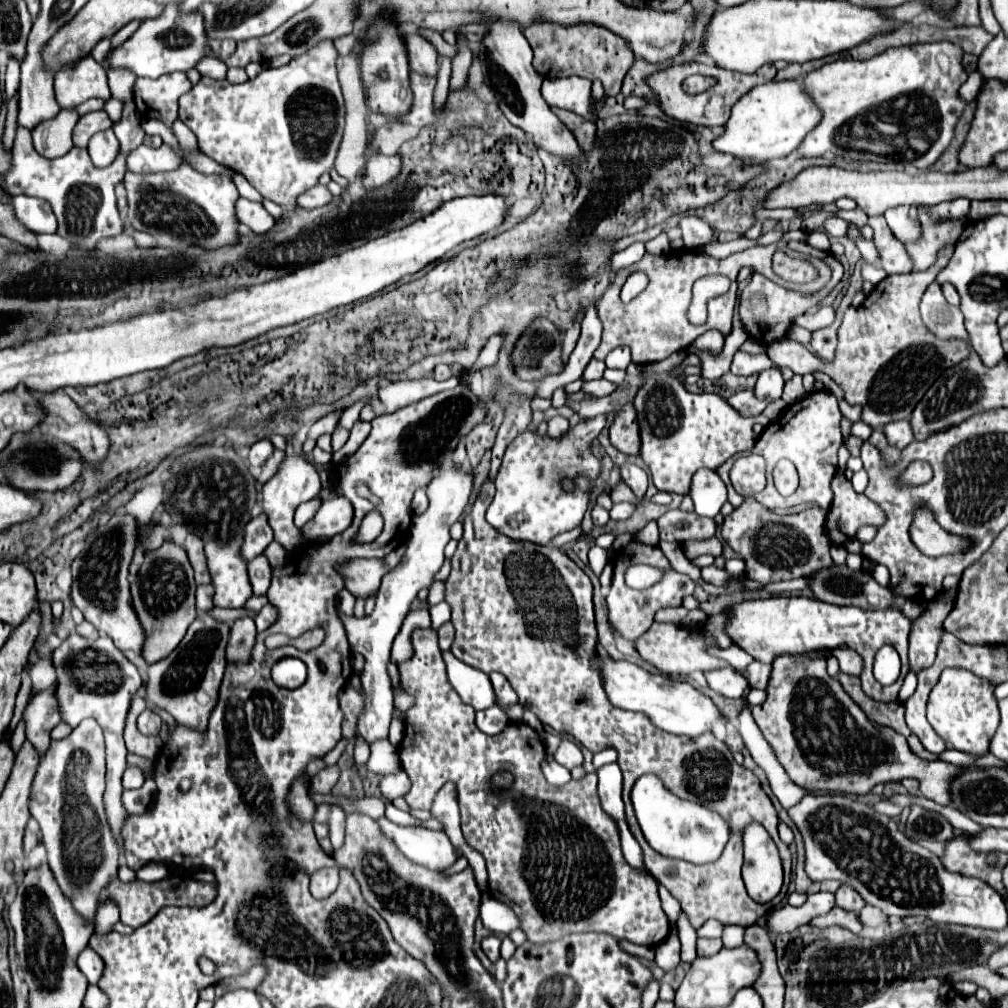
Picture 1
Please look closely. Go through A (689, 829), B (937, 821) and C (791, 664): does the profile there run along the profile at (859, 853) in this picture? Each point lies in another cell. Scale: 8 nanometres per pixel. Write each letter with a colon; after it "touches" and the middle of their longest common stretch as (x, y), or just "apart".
A: apart
B: touches (909, 837)
C: touches (834, 792)

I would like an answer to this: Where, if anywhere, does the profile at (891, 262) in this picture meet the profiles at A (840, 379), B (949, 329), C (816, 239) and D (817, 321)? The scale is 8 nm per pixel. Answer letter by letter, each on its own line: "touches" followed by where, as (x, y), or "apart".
A: touches (899, 273)
B: apart
C: apart
D: apart

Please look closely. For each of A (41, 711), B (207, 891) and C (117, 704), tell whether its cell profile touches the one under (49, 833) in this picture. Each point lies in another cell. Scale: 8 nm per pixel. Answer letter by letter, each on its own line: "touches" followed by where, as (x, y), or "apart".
A: touches (47, 749)
B: touches (108, 884)
C: touches (105, 780)

